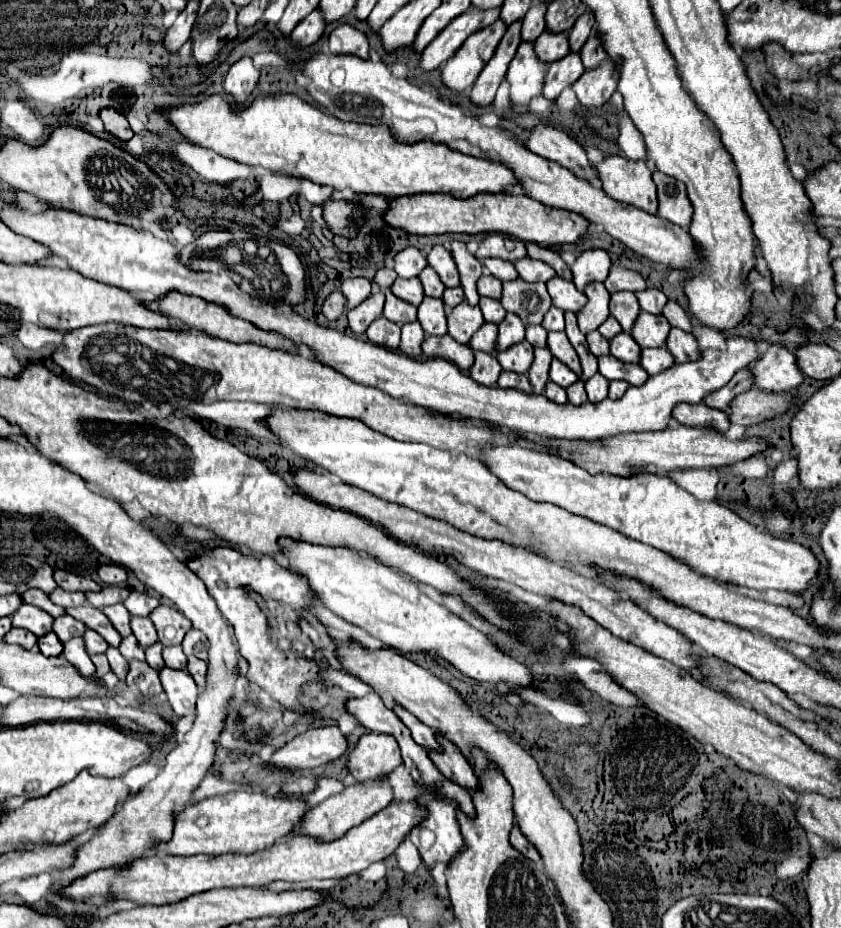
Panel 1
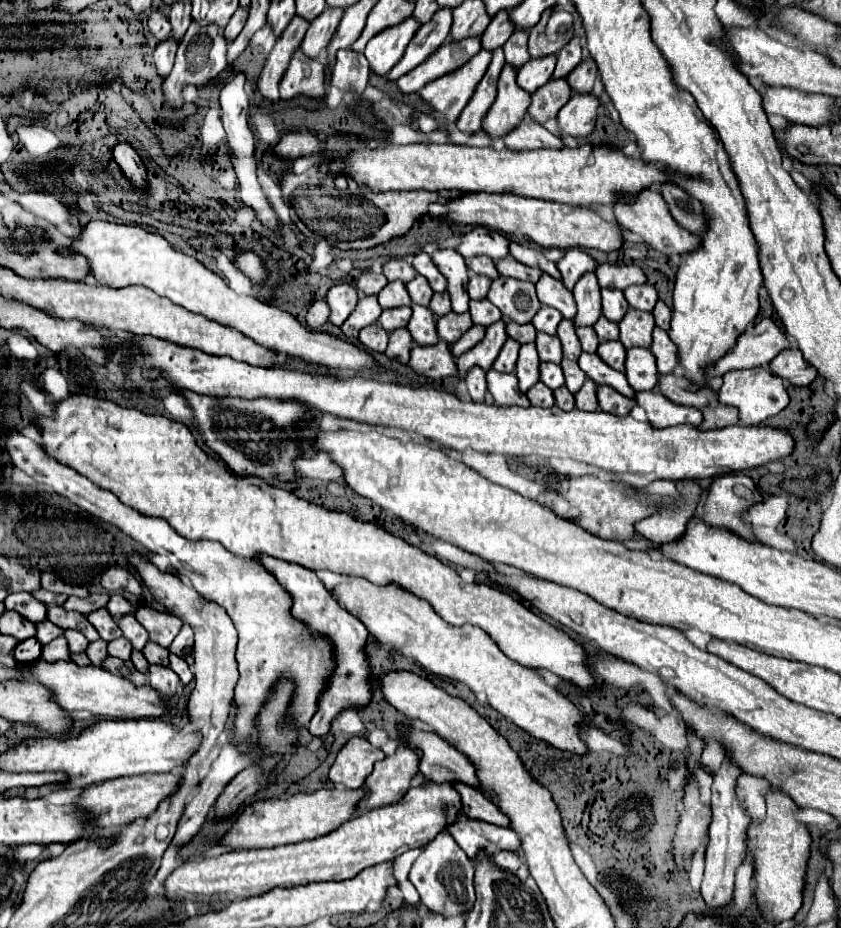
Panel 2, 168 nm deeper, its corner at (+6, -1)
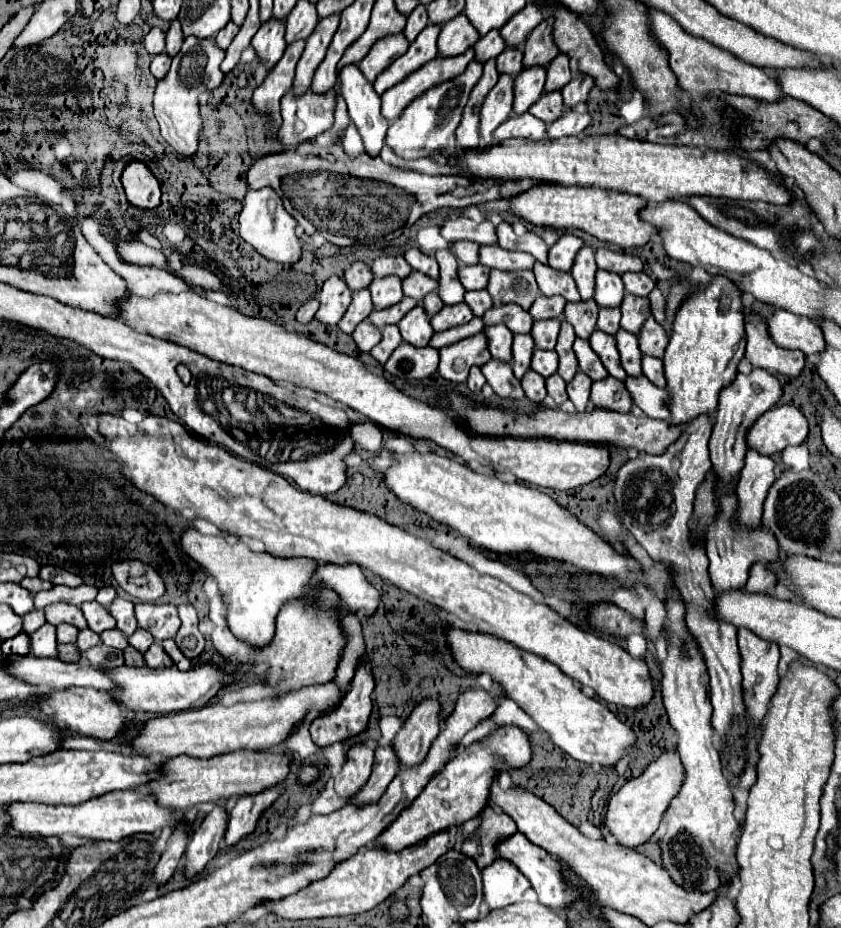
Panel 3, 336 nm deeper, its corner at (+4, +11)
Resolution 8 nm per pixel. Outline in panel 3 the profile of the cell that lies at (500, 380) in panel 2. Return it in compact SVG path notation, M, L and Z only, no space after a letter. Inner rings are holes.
M490 359L486 365L482 365L482 373L484 373L486 381L492 385L492 389L496 391L496 395L524 399L524 389L520 387L520 381L512 375L510 363Z

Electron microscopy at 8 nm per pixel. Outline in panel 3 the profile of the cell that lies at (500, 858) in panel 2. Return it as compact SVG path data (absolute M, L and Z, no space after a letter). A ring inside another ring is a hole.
M500 857L496 863L490 863L482 869L484 879L484 899L490 909L502 909L510 903L516 903L522 893L530 887L528 879L508 863L508 859Z

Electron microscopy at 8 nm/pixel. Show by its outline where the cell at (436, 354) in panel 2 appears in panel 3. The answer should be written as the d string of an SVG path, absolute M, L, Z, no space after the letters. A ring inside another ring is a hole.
M402 343L386 361L384 369L392 375L412 381L412 379L424 379L436 373L440 361L440 351L434 347L412 347L410 343Z

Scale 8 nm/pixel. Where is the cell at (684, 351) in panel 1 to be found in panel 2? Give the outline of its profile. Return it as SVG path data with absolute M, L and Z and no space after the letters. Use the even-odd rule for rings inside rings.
M660 327L654 329L654 341L650 345L650 351L656 357L658 373L672 373L674 367L678 365L678 349L674 347L668 333L662 331Z

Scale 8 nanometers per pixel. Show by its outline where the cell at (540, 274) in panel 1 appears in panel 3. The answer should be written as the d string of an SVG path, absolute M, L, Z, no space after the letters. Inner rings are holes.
M500 245L480 247L480 263L492 269L532 269L536 259L522 251L504 251Z

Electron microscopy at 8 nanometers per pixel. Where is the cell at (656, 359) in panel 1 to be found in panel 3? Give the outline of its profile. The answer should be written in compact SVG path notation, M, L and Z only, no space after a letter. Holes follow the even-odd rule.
M620 329L616 333L616 341L618 341L618 351L620 351L620 357L622 357L624 371L632 377L640 377L642 375L642 367L640 367L642 351L640 351L636 335Z

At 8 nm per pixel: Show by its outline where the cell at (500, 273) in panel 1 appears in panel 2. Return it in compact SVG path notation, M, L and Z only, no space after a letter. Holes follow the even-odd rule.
M478 255L478 257L472 257L472 259L466 259L466 265L470 271L478 273L478 275L486 275L490 279L496 279L498 277L498 271L494 271L494 261L486 255Z

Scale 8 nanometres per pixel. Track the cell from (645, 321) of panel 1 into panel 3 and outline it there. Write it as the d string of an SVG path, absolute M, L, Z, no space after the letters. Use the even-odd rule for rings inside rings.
M624 295L624 301L620 305L622 311L622 321L620 327L626 329L628 333L640 333L640 327L644 325L644 319L648 319L652 315L650 307L648 307L648 299L646 297L636 297L636 295Z

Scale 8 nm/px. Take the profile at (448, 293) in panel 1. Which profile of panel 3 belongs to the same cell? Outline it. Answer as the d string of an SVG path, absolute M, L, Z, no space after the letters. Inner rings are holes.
M434 291L434 293L428 293L428 295L424 297L422 305L424 305L426 313L432 317L432 315L436 315L436 313L442 309L444 303L440 303L440 295L438 295L438 291Z

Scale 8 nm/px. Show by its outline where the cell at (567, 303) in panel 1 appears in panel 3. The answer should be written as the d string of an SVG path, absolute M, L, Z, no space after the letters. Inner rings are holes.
M536 263L534 275L536 275L536 281L538 281L542 295L560 295L566 301L580 301L576 283L574 283L570 273L556 271L544 263Z

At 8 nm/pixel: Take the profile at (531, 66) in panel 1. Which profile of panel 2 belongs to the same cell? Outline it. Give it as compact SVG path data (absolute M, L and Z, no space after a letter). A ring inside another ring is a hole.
M504 67L498 77L496 101L488 109L482 121L482 129L488 133L490 139L504 137L518 123L522 123L528 107L530 107L530 95L526 95L526 91L520 91L516 83L516 71Z

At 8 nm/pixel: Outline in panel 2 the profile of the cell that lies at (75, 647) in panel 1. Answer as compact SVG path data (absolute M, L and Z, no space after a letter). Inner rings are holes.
M56 637L54 641L42 645L42 659L46 663L54 663L54 661L66 661L70 657L70 651L66 647L66 639Z

